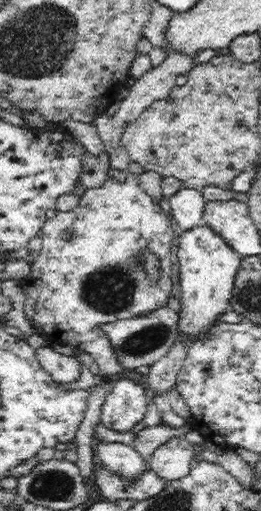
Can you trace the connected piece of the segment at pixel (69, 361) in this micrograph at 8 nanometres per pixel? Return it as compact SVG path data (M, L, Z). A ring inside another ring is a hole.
M48 346L39 347L35 352L40 366L54 381L74 383L80 378L83 364L76 357L61 354Z

